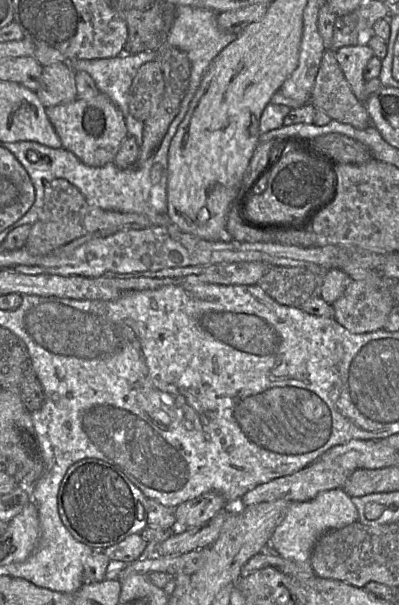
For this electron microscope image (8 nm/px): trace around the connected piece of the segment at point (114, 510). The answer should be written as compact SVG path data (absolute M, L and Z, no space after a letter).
M96 458L82 459L67 470L58 491L58 511L73 538L94 551L103 551L131 534L140 534L148 526L145 495L119 468Z

